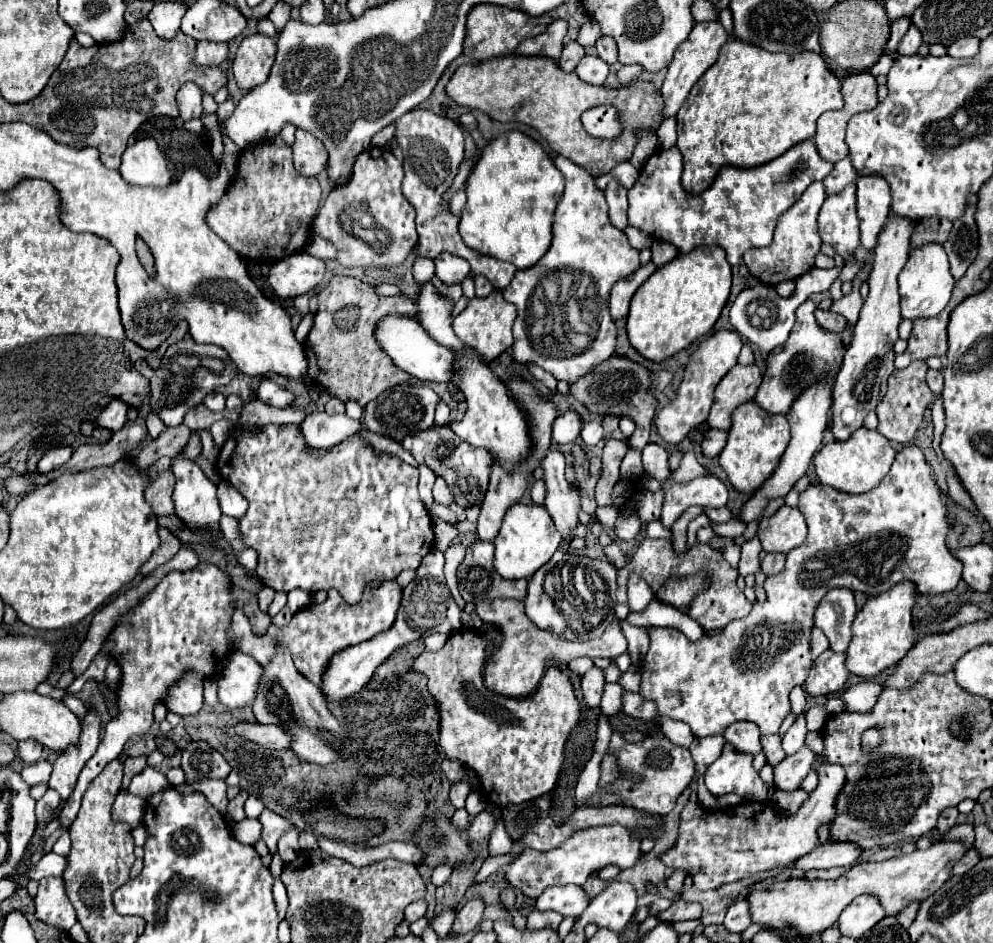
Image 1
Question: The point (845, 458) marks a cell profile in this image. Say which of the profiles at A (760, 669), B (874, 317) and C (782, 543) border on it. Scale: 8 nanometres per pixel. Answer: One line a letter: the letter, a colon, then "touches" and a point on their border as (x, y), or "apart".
A: touches (861, 492)
B: touches (850, 435)
C: apart

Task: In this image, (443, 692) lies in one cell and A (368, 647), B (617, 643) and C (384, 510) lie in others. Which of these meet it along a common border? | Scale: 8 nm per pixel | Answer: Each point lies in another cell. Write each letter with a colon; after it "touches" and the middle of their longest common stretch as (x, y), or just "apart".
A: touches (455, 632)
B: touches (509, 696)
C: apart

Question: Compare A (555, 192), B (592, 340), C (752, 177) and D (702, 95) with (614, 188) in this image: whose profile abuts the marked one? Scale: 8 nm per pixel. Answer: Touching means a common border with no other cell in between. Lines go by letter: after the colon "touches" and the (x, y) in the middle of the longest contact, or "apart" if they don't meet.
A: apart
B: touches (607, 212)
C: touches (627, 207)
D: apart

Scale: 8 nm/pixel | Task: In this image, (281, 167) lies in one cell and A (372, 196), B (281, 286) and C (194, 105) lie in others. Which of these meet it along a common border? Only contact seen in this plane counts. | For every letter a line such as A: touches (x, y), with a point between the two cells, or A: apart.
A: touches (314, 217)
B: touches (286, 255)
C: apart

